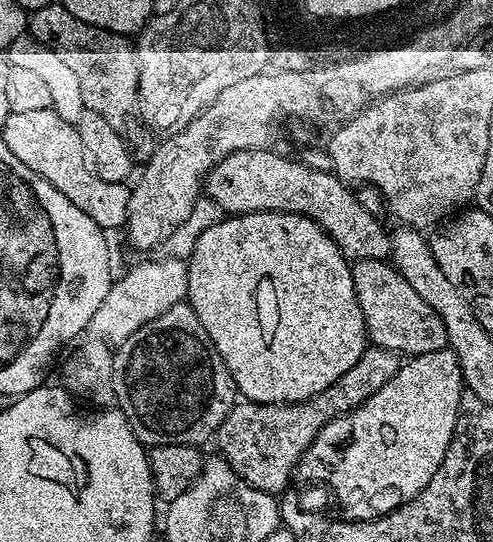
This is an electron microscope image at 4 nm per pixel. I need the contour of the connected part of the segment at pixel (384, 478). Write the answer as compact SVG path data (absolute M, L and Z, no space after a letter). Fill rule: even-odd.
M448 346L439 349L435 353L423 353L422 355L414 355L406 358L402 362L401 368L395 373L395 377L391 377L391 381L387 381L387 385L383 385L383 389L379 389L379 393L371 393L371 397L367 397L367 401L363 405L359 405L354 411L348 411L346 415L335 417L327 425L323 425L323 429L319 429L315 441L302 453L301 459L297 463L296 478L298 480L300 478L306 479L306 484L320 485L328 489L331 492L332 498L335 500L335 507L337 503L338 509L342 511L340 514L346 520L375 520L382 519L384 515L390 515L395 508L401 507L407 501L414 499L428 485L431 477L435 477L439 465L443 465L443 457L447 453L447 449L451 445L451 437L455 433L457 417L463 411L463 406L461 407L461 391L463 392L464 387L465 379L461 375L459 357L454 351L449 350Z

